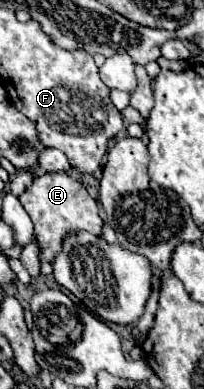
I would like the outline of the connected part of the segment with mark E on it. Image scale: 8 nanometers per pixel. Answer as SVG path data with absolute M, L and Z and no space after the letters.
M49 172L43 176L37 176L33 186L27 188L21 196L19 202L23 204L25 212L29 214L33 226L35 226L35 240L41 246L41 262L55 262L55 254L59 254L59 250L63 248L63 238L67 238L67 234L79 234L79 232L89 232L95 236L101 236L101 228L103 228L103 218L99 214L99 202L95 198L91 198L91 194L87 192L87 188L71 178L67 172Z

